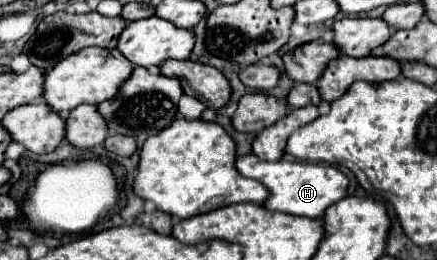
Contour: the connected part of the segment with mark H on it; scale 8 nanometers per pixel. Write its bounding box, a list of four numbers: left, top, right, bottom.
[236,155,348,217]

